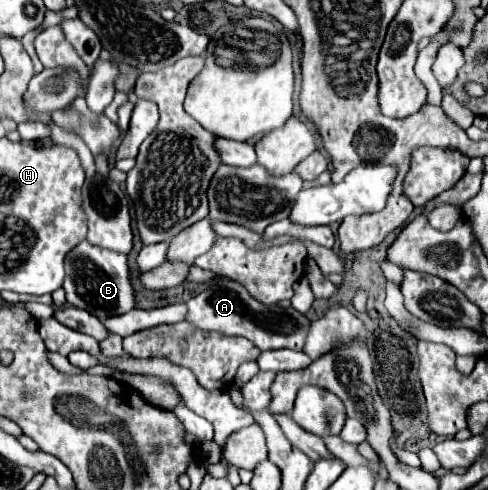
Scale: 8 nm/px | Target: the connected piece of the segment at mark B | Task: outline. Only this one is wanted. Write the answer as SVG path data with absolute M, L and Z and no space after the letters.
M84 240L66 254L64 268L66 268L66 278L64 278L62 288L66 292L66 302L70 306L90 310L90 314L102 320L124 314L134 308L134 290L132 290L130 276L128 276L126 254L100 248Z

